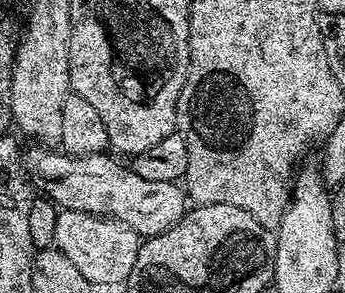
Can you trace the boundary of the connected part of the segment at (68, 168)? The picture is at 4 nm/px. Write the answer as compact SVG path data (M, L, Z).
M32 144L32 147L25 149L23 151L24 155L24 167L28 169L29 175L38 183L40 181L40 186L45 190L43 192L49 199L52 200L59 207L60 210L73 210L74 212L84 212L88 214L93 214L99 216L101 219L112 218L116 222L121 222L122 224L126 224L130 228L134 228L134 232L138 235L143 236L145 239L152 238L156 234L161 234L162 232L166 232L171 226L174 224L178 224L178 220L182 220L186 213L186 205L184 206L184 202L186 203L186 194L183 189L177 183L174 182L159 182L158 180L142 180L142 176L138 176L133 170L131 170L127 165L124 166L117 160L115 157L108 158L109 155L107 153L102 154L69 154L67 152L59 152L60 154L55 154L55 149L49 148L44 144Z

